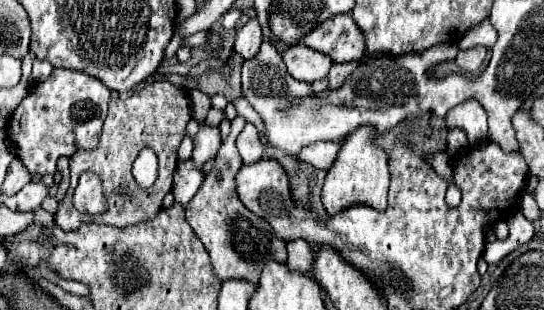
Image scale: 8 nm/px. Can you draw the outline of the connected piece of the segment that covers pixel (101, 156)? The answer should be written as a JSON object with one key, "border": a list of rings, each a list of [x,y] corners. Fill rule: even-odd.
{"border":[[[168,80],[146,84],[134,96],[126,100],[110,102],[110,110],[102,128],[102,133],[106,133],[106,136],[100,138],[100,144],[94,150],[78,150],[78,154],[70,158],[70,188],[58,206],[56,224],[64,228],[78,228],[82,222],[86,224],[96,222],[96,224],[124,228],[154,218],[162,210],[162,200],[172,188],[172,174],[178,164],[176,152],[180,148],[180,142],[186,136],[186,124],[190,118],[192,112],[188,106],[188,94]],[[146,146],[150,146],[156,152],[160,160],[160,172],[154,186],[144,190],[136,184],[132,176],[132,164],[140,154],[140,150]],[[88,170],[98,174],[104,182],[104,194],[108,196],[108,204],[110,204],[106,214],[86,216],[79,213],[72,204],[72,194],[78,184],[78,178],[82,172]]]}

